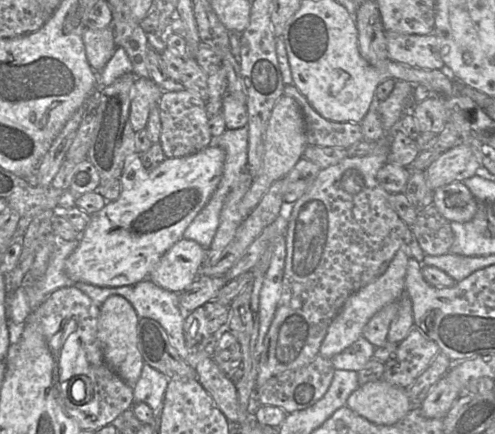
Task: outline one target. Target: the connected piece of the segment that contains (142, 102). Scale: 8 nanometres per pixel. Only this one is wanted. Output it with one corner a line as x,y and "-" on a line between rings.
136,78
130,105
130,123
135,132
147,126
150,110
158,106
162,89
150,78

